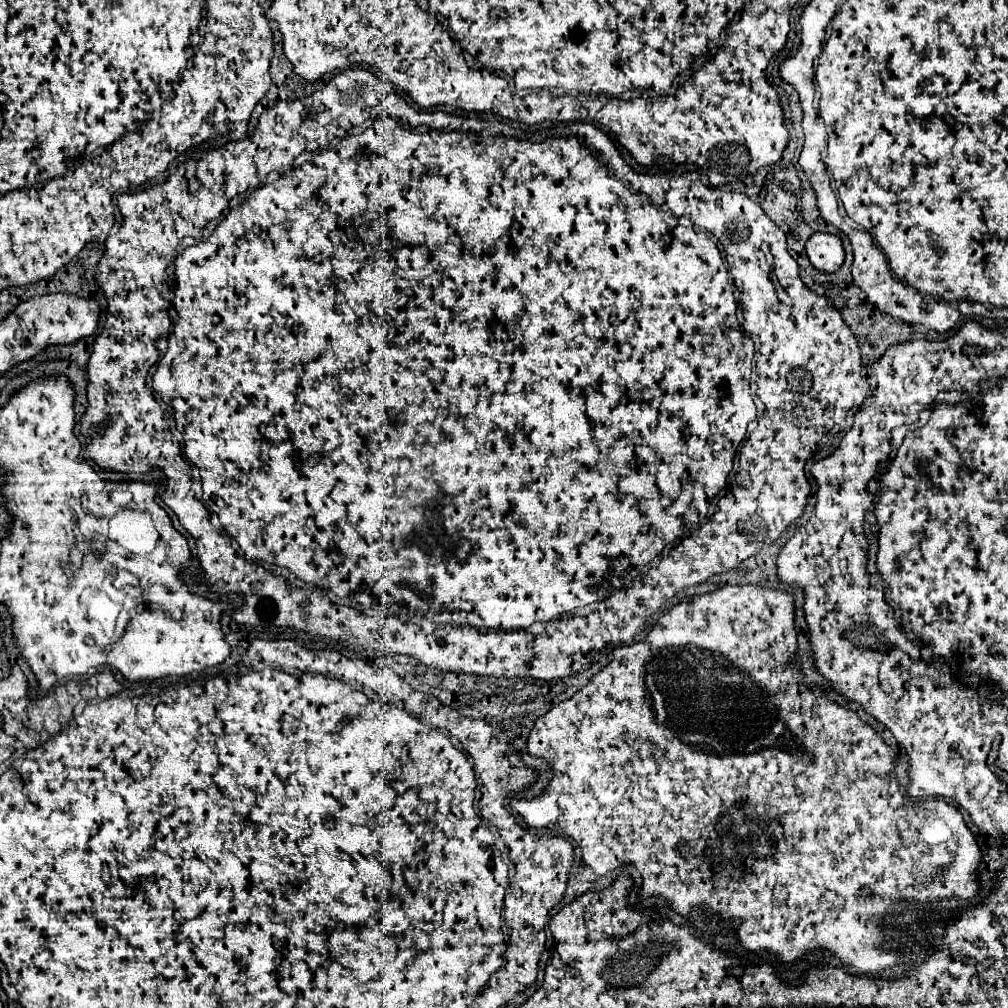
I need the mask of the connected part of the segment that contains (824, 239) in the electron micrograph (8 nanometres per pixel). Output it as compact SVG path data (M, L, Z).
M813 233L805 243L805 249L811 265L817 271L825 271L825 273L837 271L845 259L841 239L831 233Z

